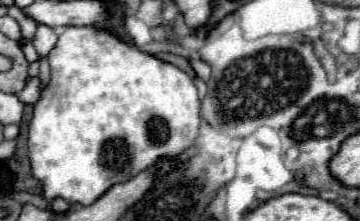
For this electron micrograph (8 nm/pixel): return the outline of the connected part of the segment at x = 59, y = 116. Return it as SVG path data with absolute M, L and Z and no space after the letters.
M66 27L48 55L52 81L34 105L28 133L32 175L42 183L44 197L62 197L68 203L94 203L112 185L150 169L160 159L174 161L198 135L200 99L188 73L136 47L122 43L108 31Z

